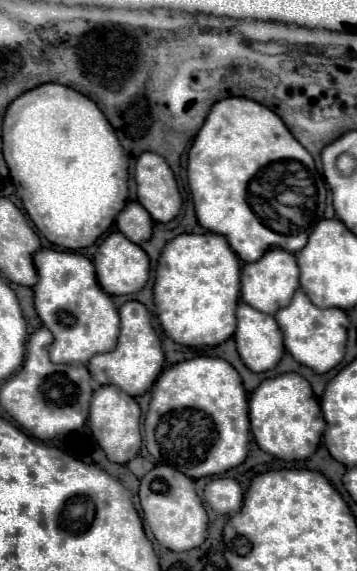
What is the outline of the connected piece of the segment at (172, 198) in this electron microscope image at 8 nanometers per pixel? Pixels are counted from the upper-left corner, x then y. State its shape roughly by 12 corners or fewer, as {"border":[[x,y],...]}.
{"border":[[154,152],[136,162],[138,202],[156,222],[182,206],[174,172]]}

